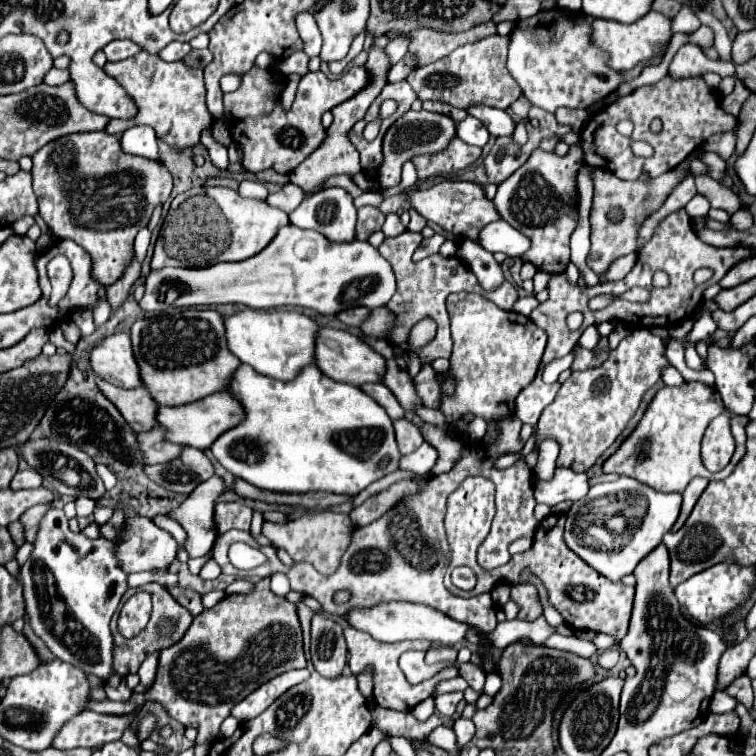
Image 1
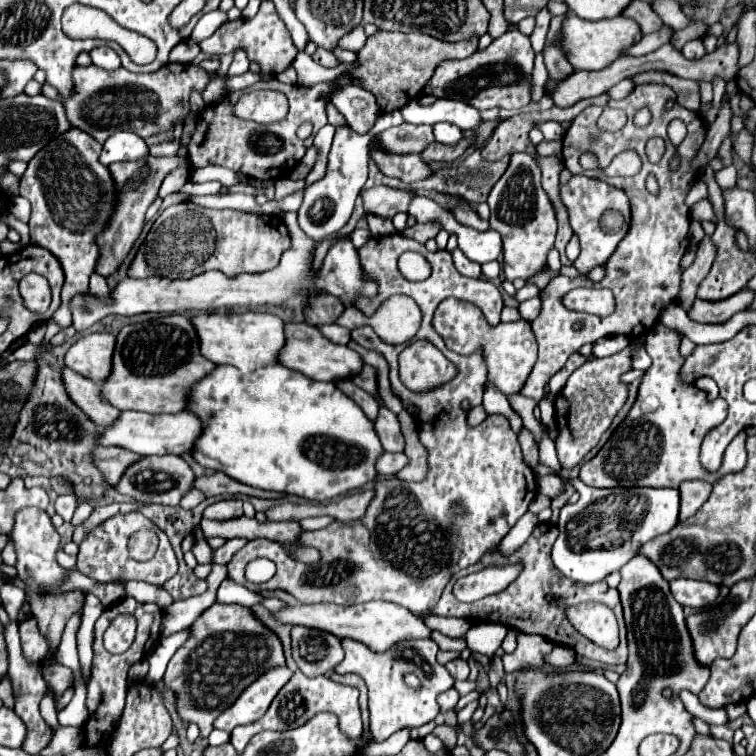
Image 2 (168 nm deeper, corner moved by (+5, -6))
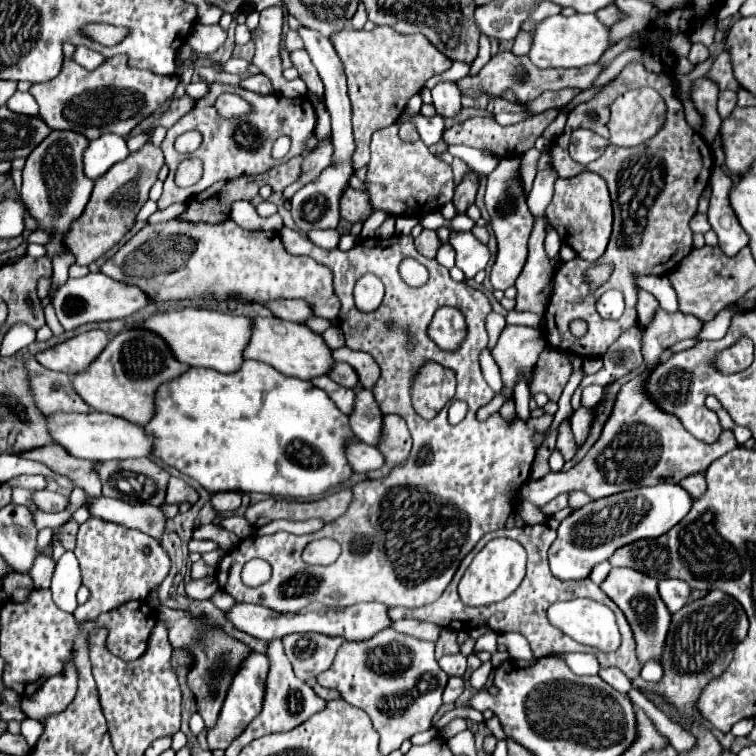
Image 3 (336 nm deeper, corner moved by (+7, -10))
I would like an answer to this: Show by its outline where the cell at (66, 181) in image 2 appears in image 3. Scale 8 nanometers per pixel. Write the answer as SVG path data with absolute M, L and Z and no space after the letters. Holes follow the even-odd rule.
M53 130L37 148L33 154L29 154L27 164L23 168L23 188L21 188L21 200L31 214L31 218L37 222L39 230L49 232L49 242L45 244L45 256L53 260L55 256L69 254L69 248L65 244L65 234L69 232L71 224L81 218L85 212L85 206L93 192L93 180L85 176L83 172L83 154L89 148L89 140L77 132L69 130Z

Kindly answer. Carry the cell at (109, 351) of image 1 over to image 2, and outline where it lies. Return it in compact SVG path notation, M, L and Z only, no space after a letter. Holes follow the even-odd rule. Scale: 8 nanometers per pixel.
M93 332L79 338L65 354L65 366L77 374L93 380L105 382L111 372L111 356L115 350L115 336L107 332Z

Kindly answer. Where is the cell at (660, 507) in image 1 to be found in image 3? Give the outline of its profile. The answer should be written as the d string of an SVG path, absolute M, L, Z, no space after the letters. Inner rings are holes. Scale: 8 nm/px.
M657 484L619 492L585 504L579 512L569 514L557 528L557 538L549 548L553 576L561 580L589 578L591 570L607 562L619 548L645 538L657 538L669 532L691 510L691 496L679 484Z

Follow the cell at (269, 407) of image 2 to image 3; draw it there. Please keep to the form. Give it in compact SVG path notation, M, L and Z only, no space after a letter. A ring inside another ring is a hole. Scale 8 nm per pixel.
M245 360L245 364L241 366L241 372L233 372L233 376L225 376L221 372L213 372L211 368L191 368L189 372L185 372L185 376L163 384L157 390L155 404L157 404L157 412L155 412L153 420L145 426L145 430L155 436L153 456L161 458L169 466L175 466L179 472L191 476L193 480L197 480L199 484L203 484L205 488L209 488L213 492L239 490L239 492L263 492L263 494L283 496L283 498L311 498L311 496L321 496L321 494L329 492L331 488L337 488L337 486L349 482L353 478L353 474L355 474L355 470L347 462L347 454L345 454L347 444L357 440L357 436L353 434L353 430L349 426L349 416L343 414L333 404L333 400L329 396L325 396L325 392L321 388L315 388L307 380L287 378L281 372L277 372L275 368L271 368L269 364L263 364L259 360Z

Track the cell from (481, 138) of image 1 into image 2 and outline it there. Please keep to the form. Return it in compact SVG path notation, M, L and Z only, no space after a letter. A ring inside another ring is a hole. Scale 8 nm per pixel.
M439 122L439 124L433 124L433 136L441 144L455 144L463 138L463 132L459 128L455 128L455 124Z

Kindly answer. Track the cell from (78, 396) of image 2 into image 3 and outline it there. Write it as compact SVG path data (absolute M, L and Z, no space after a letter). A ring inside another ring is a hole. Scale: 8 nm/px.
M35 358L27 360L29 378L33 386L33 398L37 408L43 414L57 414L57 412L91 412L91 408L77 396L73 388L73 380L69 374L53 372L43 368Z

